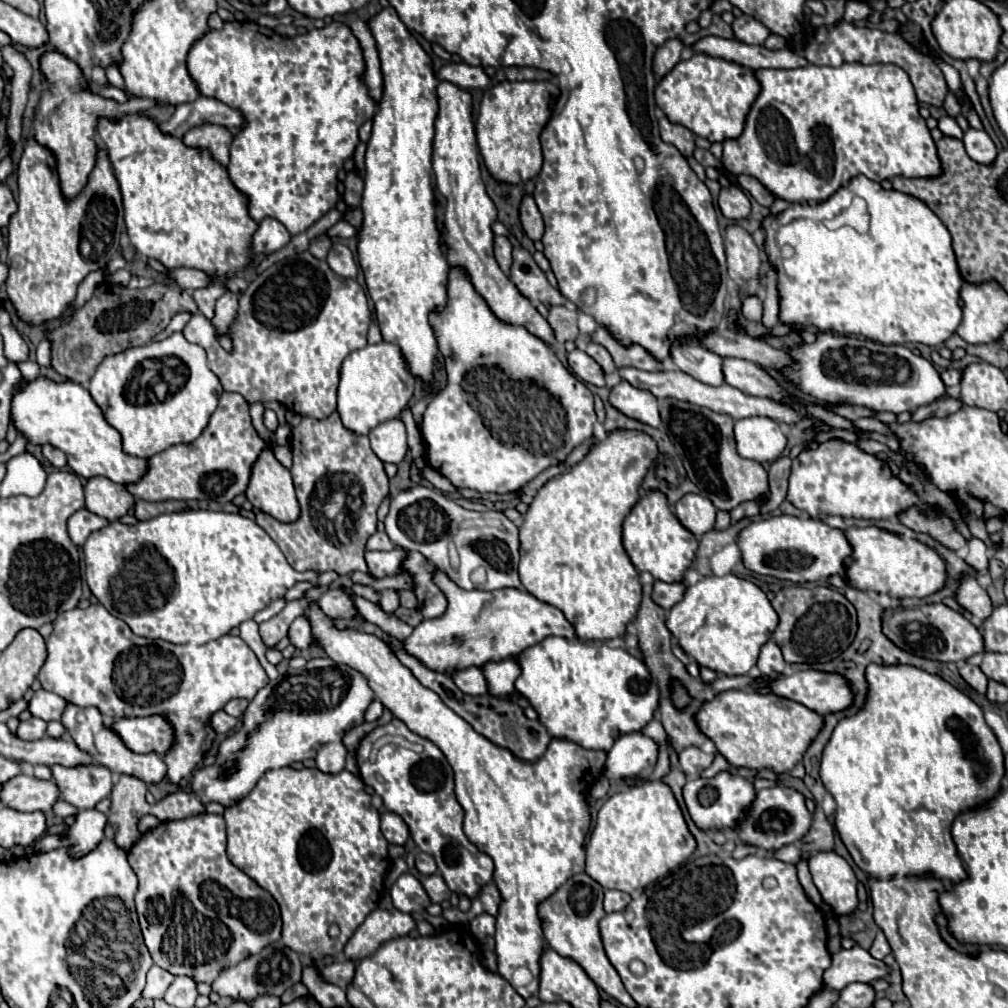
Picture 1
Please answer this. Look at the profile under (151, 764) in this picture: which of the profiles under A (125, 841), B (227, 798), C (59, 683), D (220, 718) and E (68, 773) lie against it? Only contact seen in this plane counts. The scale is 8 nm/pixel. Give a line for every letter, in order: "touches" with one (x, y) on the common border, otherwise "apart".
A: touches (134, 776)
B: apart
C: touches (89, 706)
D: apart
E: touches (106, 767)

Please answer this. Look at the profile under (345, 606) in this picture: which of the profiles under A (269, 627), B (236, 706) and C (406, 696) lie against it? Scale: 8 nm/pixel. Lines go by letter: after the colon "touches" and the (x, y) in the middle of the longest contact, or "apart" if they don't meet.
A: touches (321, 594)
B: apart
C: touches (323, 611)

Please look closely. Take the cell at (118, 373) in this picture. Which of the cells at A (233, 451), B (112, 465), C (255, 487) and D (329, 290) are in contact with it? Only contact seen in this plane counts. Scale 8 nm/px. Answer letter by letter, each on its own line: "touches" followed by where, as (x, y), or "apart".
A: touches (197, 437)
B: touches (112, 426)
C: apart
D: touches (206, 359)

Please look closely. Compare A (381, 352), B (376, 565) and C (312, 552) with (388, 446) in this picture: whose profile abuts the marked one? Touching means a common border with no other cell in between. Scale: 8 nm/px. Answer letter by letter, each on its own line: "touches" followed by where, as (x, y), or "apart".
A: touches (381, 423)
B: apart
C: touches (373, 451)

